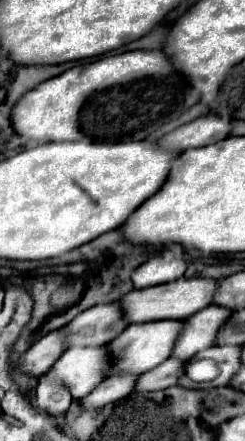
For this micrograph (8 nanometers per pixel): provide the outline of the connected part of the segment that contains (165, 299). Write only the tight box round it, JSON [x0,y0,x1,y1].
[122,277,218,323]

